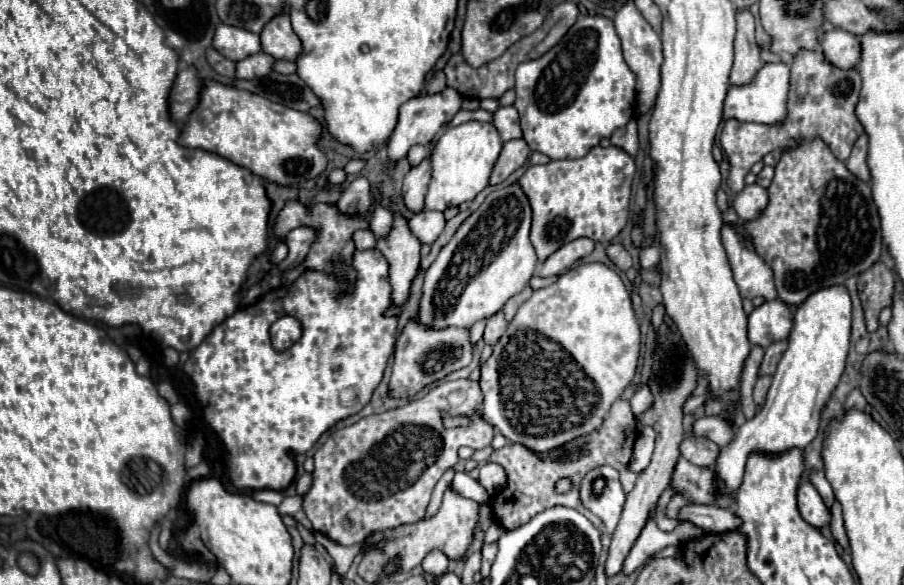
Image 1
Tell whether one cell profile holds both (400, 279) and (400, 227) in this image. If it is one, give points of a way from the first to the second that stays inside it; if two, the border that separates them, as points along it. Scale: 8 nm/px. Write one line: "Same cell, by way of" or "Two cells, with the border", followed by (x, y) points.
Same cell, by way of (399, 253)

